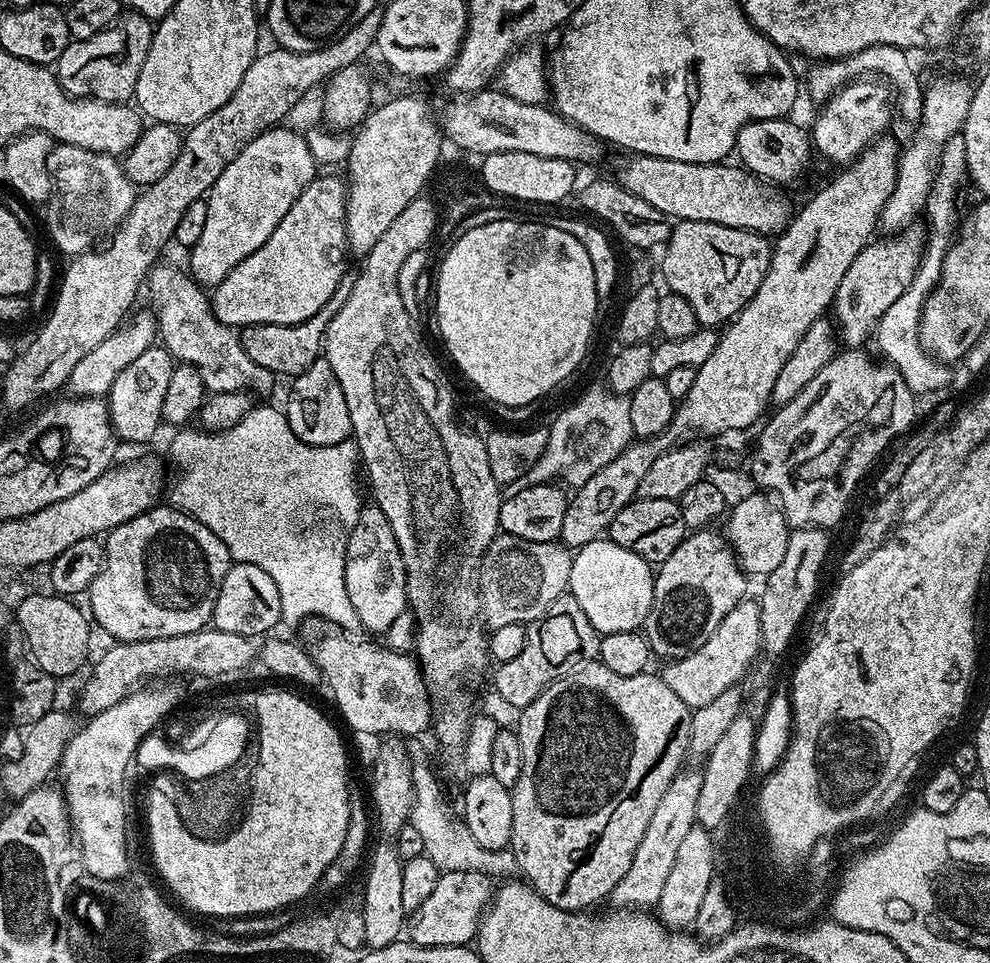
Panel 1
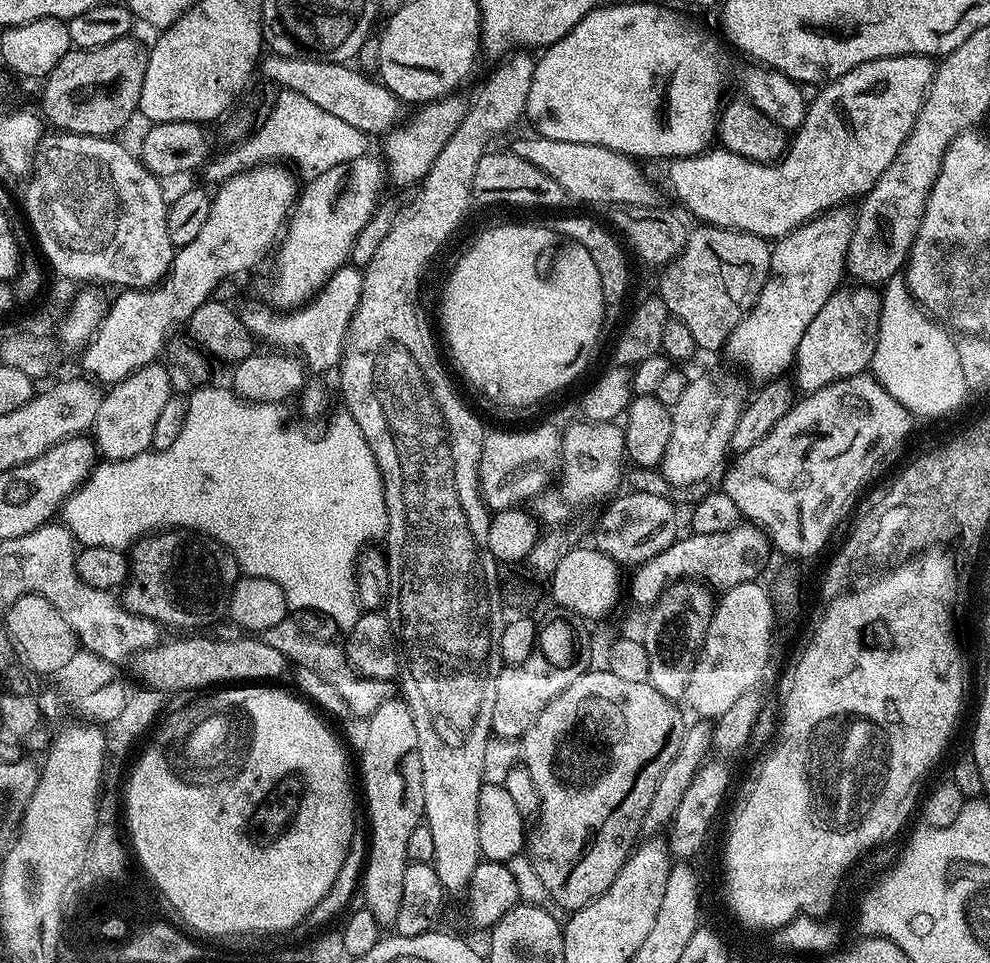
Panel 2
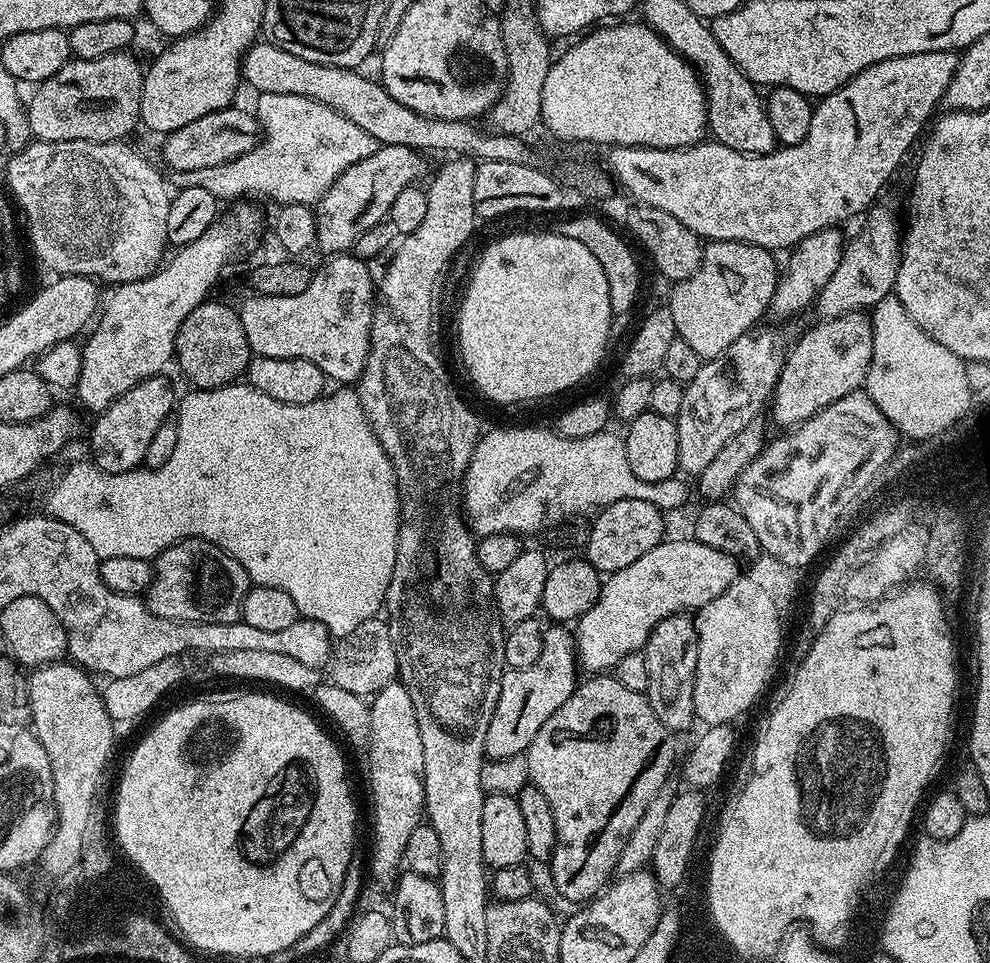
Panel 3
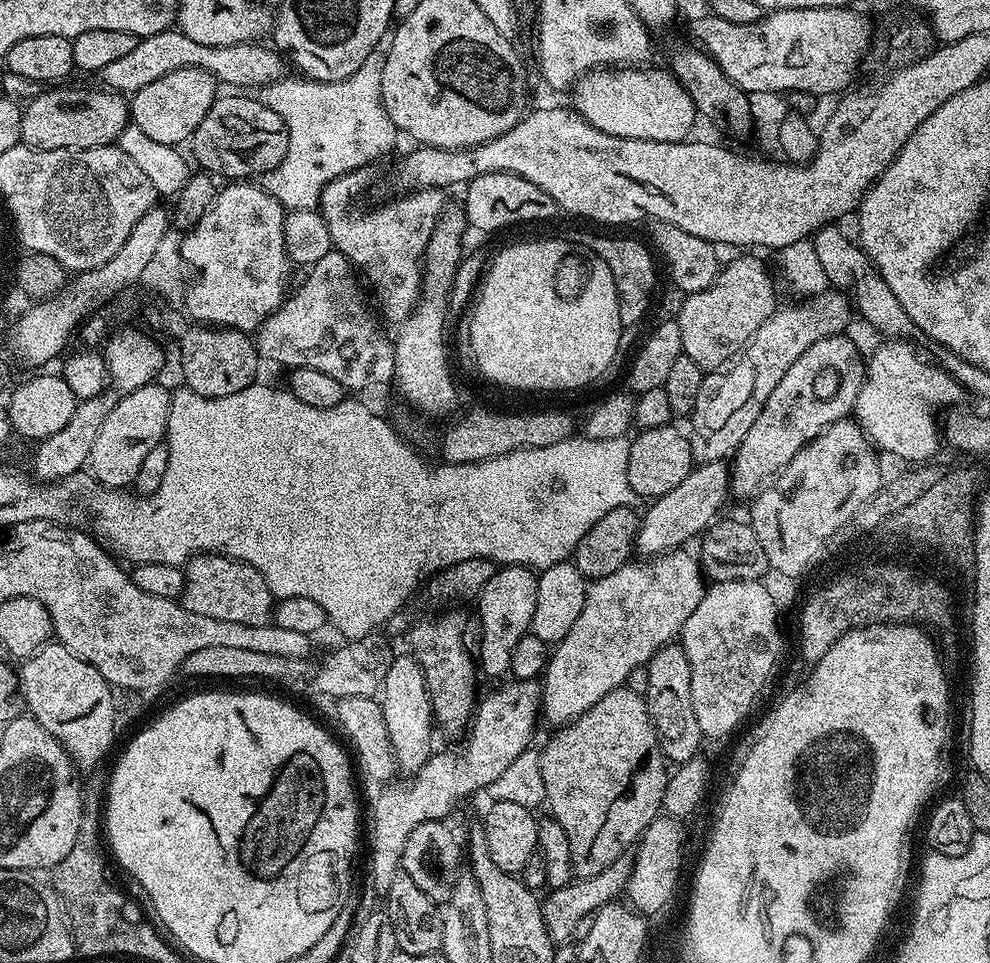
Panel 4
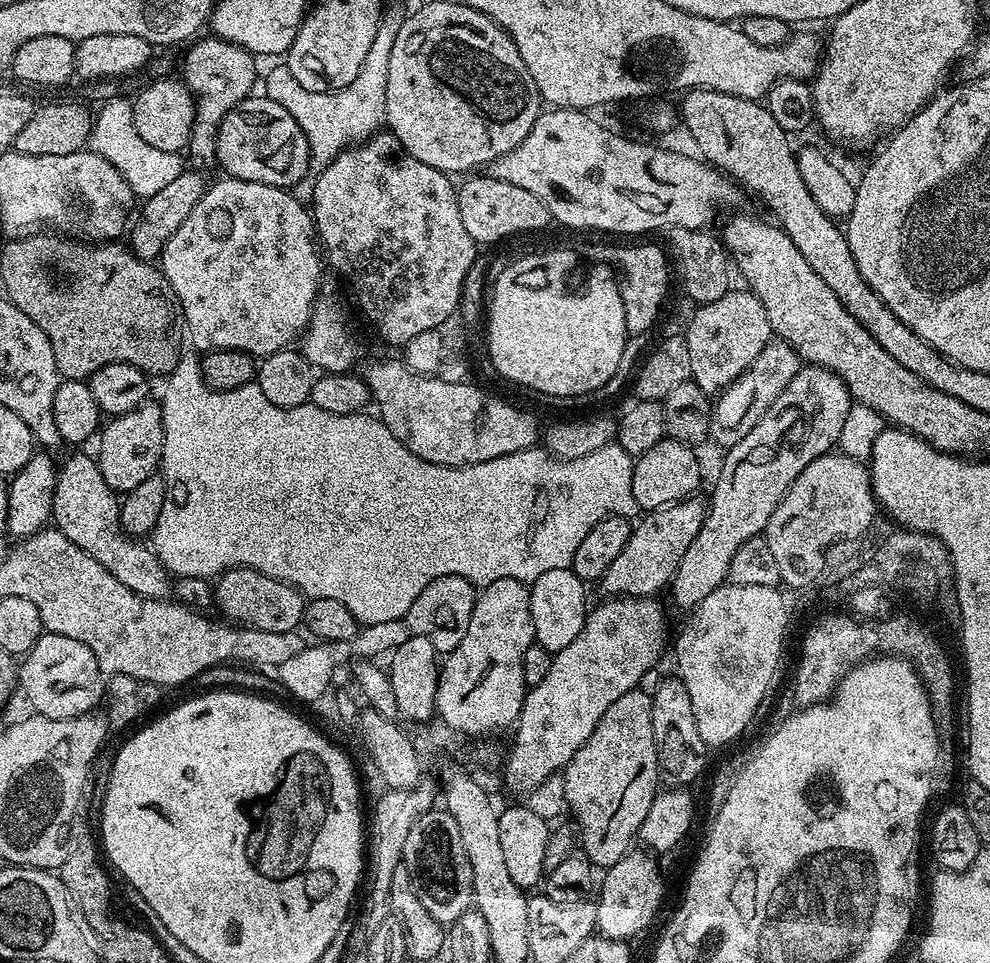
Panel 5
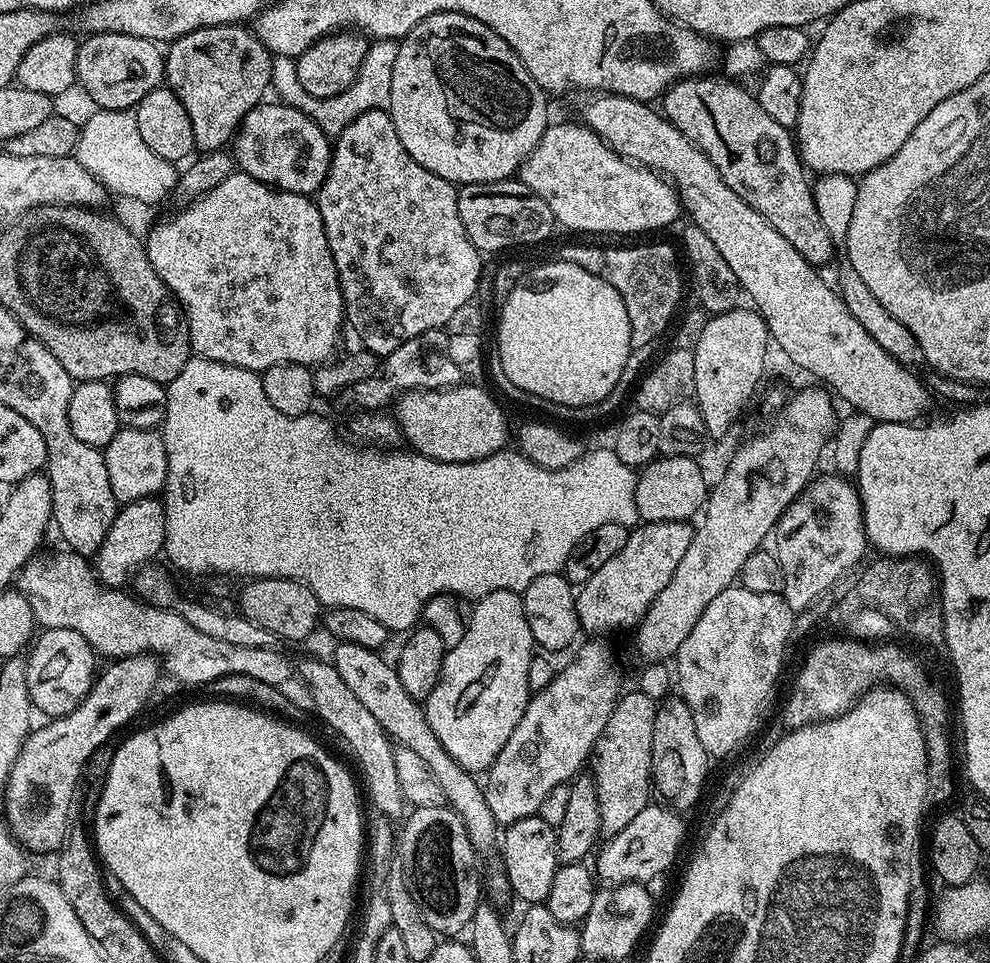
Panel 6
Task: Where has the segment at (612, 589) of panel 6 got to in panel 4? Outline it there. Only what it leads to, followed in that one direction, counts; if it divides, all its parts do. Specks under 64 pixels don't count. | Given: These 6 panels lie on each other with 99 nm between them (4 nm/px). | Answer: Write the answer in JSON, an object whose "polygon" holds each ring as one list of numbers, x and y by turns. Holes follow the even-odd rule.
{"polygon":[[706,460,697,463,690,474,682,481,682,486,674,486,670,494,662,494,651,501,652,504,642,512,640,532,636,536,636,552,644,558,660,556,663,552,675,552,683,549,687,540,695,541,708,531,708,525,721,515,720,507,730,500,730,468,723,460]]}

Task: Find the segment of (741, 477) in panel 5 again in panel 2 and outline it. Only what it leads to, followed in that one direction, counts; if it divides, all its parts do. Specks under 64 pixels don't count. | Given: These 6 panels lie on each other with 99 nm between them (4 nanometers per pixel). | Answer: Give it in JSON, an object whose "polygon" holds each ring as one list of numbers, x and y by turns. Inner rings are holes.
{"polygon":[[872,286,848,287,836,289,830,302,818,310,814,322,806,326,802,342,798,342,794,378,801,393,817,392,822,386,869,371,879,336,881,293]]}

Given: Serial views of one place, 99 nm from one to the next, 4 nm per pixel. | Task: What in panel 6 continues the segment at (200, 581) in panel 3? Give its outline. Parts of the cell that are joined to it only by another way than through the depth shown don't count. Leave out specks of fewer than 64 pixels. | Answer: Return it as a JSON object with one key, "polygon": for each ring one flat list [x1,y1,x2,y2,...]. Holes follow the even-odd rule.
{"polygon":[[281,576,252,578,240,592,239,615,250,622,270,630,281,641,304,640,322,620,322,605,319,598,298,580,287,580]]}

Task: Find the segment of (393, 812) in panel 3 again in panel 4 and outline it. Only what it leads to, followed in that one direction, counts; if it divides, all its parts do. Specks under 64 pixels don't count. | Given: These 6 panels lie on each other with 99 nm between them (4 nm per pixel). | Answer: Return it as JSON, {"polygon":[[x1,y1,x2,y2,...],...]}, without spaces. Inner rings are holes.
{"polygon":[[397,655,393,659,390,670,386,670,386,682,379,701,386,718,386,730,390,730,390,742,394,746,396,767,401,773,415,774,434,752,432,703,424,676,420,672,420,664,415,656]]}

